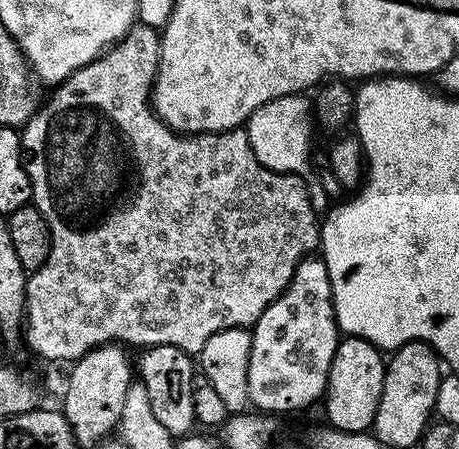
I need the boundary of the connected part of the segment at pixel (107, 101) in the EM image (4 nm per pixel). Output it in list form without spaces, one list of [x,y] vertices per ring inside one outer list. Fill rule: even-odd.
[[[141,23],[135,24],[133,28],[122,38],[117,46],[111,48],[108,52],[102,54],[97,60],[91,64],[86,64],[84,68],[80,68],[70,77],[66,78],[57,86],[58,89],[54,93],[54,98],[47,103],[46,106],[39,108],[34,116],[26,122],[21,130],[22,151],[26,162],[26,170],[30,176],[32,183],[32,191],[34,192],[32,201],[37,205],[38,210],[44,216],[45,222],[50,228],[50,254],[44,263],[44,267],[40,267],[35,273],[29,274],[26,282],[26,311],[24,314],[24,341],[30,344],[30,349],[38,357],[43,357],[46,361],[66,361],[65,363],[73,363],[80,360],[88,351],[92,351],[98,345],[109,345],[111,343],[121,343],[123,346],[138,345],[137,347],[149,347],[152,345],[171,345],[172,347],[180,347],[184,352],[191,355],[201,354],[204,343],[208,339],[212,339],[212,335],[216,335],[225,329],[244,329],[252,327],[260,319],[260,315],[264,315],[264,311],[280,294],[286,290],[288,283],[292,279],[292,275],[296,271],[296,267],[302,262],[303,257],[313,254],[320,245],[320,217],[319,214],[311,207],[309,190],[306,183],[302,183],[303,178],[297,174],[279,173],[277,170],[266,169],[259,160],[256,159],[255,153],[251,149],[250,140],[245,130],[230,130],[224,133],[200,133],[200,134],[179,134],[171,127],[159,119],[154,113],[150,104],[150,96],[152,93],[153,71],[155,70],[155,59],[159,55],[161,49],[161,36],[159,32],[150,25]]]

